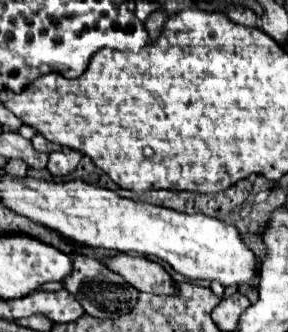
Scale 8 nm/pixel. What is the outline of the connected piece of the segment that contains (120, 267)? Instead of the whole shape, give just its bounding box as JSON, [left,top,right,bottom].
[106,254,178,296]

